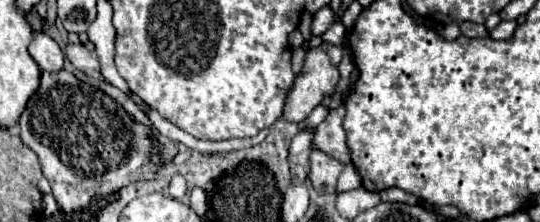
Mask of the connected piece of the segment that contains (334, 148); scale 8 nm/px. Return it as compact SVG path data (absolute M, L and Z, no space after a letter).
M354 68L352 70L352 76L350 76L350 84L348 84L348 90L344 92L342 96L342 104L334 110L330 110L330 114L326 116L326 120L316 128L316 136L314 136L314 144L316 148L320 148L322 152L326 152L328 156L340 160L342 164L350 164L350 150L346 146L346 132L342 128L342 122L344 122L344 116L346 116L346 106L344 102L348 100L350 92L354 90L354 84L358 80L358 70Z

